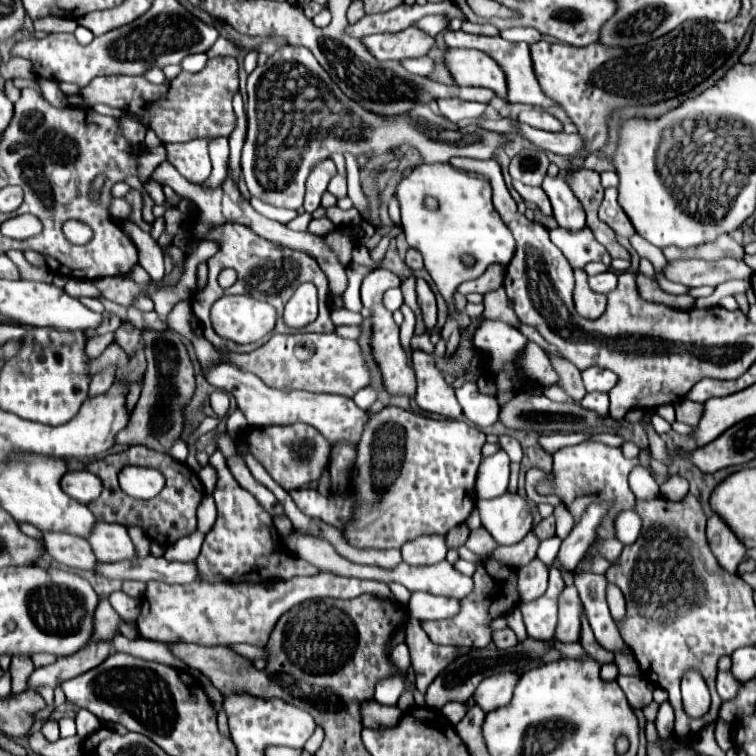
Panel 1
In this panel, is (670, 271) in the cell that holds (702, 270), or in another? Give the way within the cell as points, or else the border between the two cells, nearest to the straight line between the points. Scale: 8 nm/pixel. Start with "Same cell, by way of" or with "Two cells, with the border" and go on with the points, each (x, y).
Same cell, by way of (686, 271)

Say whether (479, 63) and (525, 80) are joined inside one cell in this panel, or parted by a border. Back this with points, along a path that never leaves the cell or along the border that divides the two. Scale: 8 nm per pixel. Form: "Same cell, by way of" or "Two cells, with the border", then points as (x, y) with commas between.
Two cells, with the border (448, 47), (480, 50), (495, 60), (501, 67), (501, 70), (503, 70), (507, 81), (506, 99)

